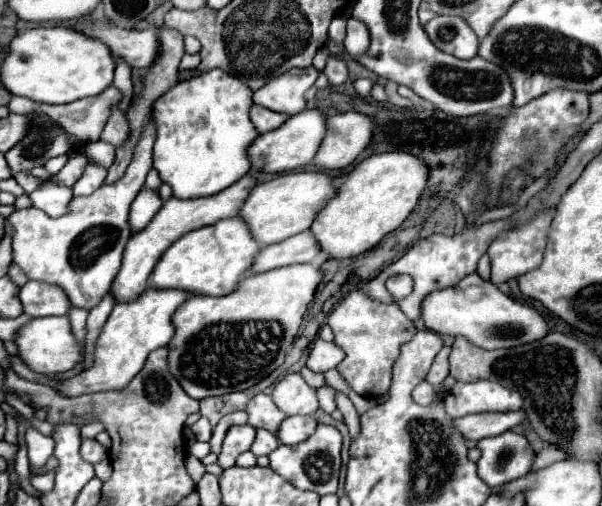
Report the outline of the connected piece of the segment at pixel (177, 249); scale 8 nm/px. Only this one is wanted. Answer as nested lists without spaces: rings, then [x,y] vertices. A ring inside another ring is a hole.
[[[236,216],[230,220],[220,220],[216,224],[192,230],[184,234],[178,242],[174,242],[156,264],[150,276],[150,286],[178,288],[188,290],[190,294],[208,294],[208,296],[230,294],[252,268],[260,248],[262,246],[250,234],[250,228],[244,218]]]

